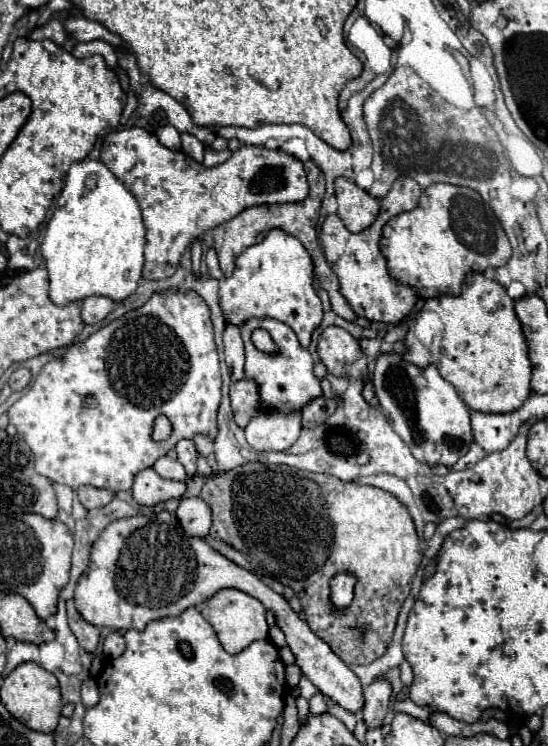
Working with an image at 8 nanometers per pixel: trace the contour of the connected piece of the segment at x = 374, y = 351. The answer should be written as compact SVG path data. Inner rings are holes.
M361 337L359 339L359 345L361 345L361 349L363 349L363 353L367 355L367 357L377 357L379 353L381 353L381 343L379 341L371 341L371 339L367 339L367 337Z

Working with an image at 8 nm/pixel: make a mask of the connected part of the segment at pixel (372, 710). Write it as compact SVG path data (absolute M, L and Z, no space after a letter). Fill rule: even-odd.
M377 679L375 683L363 689L365 705L363 705L363 719L367 727L381 727L391 699L391 683L387 679Z

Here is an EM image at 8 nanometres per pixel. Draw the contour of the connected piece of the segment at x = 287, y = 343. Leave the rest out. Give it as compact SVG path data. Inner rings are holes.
M247 319L241 325L241 337L245 343L245 379L255 381L259 387L259 411L271 411L271 413L291 413L295 409L303 409L311 399L321 395L321 385L313 375L313 359L307 349L301 349L295 331L287 327L285 323L279 323L277 319ZM263 327L271 333L273 341L279 347L277 355L267 355L263 351L257 351L251 343L253 329Z

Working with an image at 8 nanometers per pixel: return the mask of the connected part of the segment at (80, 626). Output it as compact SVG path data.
M73 599L67 601L67 619L69 619L69 627L71 627L71 631L75 633L79 645L81 645L85 651L91 651L91 653L93 653L95 647L97 647L97 641L99 641L99 629L97 629L95 625L87 623L87 621L79 615Z

